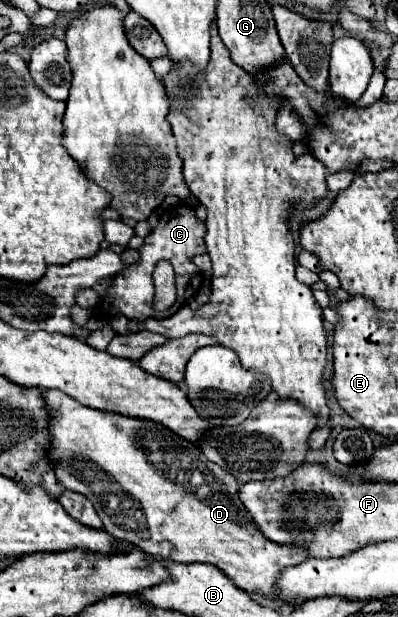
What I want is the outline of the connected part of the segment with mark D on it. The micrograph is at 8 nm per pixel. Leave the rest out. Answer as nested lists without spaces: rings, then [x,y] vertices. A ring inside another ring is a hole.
[[[44,389],[42,393],[52,415],[52,447],[48,451],[48,459],[54,463],[56,477],[66,489],[82,493],[92,501],[104,529],[114,539],[126,539],[152,557],[166,557],[178,563],[214,565],[222,569],[240,589],[268,599],[278,597],[276,581],[280,571],[310,557],[302,545],[278,545],[264,537],[238,497],[240,483],[236,477],[220,469],[216,463],[210,463],[194,443],[180,439],[154,421],[90,409],[60,391]]]

